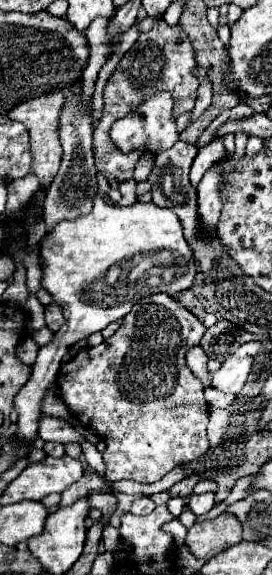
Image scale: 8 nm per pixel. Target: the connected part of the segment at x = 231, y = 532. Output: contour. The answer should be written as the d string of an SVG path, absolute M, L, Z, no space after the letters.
M221 513L209 521L195 521L187 533L185 545L199 559L211 559L223 549L241 541L241 523L229 513Z

